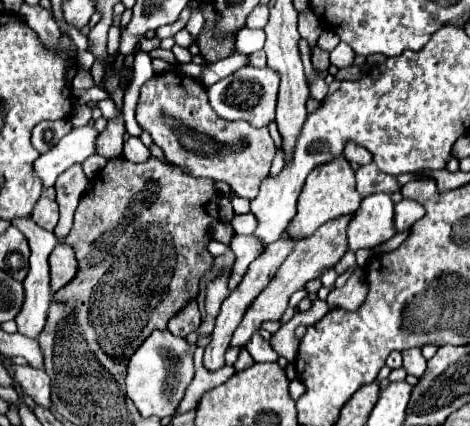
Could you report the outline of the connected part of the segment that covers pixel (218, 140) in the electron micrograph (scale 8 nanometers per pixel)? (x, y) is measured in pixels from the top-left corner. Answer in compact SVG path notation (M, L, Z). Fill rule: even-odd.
M180 70L154 74L142 86L138 108L136 108L136 120L144 130L150 132L154 144L158 144L164 150L164 156L172 164L186 168L186 172L190 172L192 176L214 178L218 182L226 182L236 196L242 196L248 200L258 196L260 182L268 176L272 160L276 156L276 144L268 128L252 128L246 122L228 122L228 120L218 118L206 100L206 88L198 80L184 76Z

